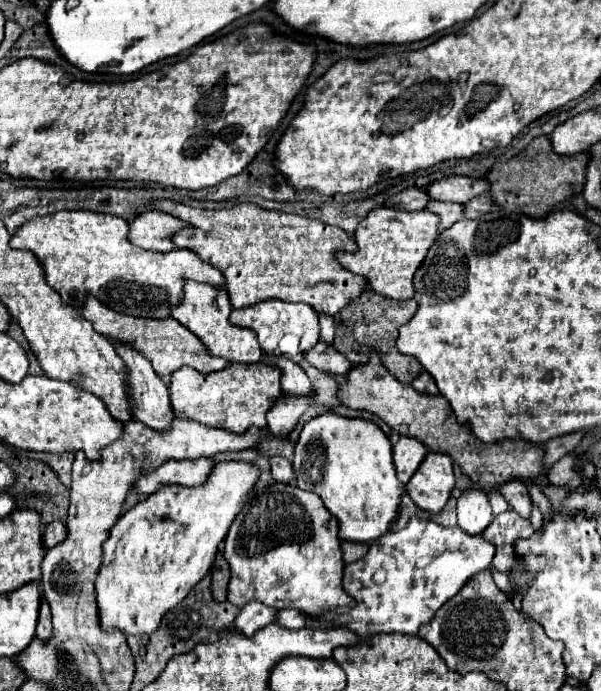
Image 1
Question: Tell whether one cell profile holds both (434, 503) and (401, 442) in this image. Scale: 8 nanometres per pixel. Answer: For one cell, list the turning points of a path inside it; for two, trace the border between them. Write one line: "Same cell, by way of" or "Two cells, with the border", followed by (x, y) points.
Two cells, with the border (405, 486), (414, 476), (414, 473), (416, 473), (420, 463), (422, 463), (429, 451)

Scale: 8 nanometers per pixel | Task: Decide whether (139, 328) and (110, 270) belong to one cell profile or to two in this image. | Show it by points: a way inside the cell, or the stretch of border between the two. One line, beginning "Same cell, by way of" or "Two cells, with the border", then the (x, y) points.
Two cells, with the border (81, 312), (86, 299), (89, 296), (94, 296), (110, 309), (118, 313), (124, 313), (124, 315), (154, 319), (165, 319), (171, 316)

